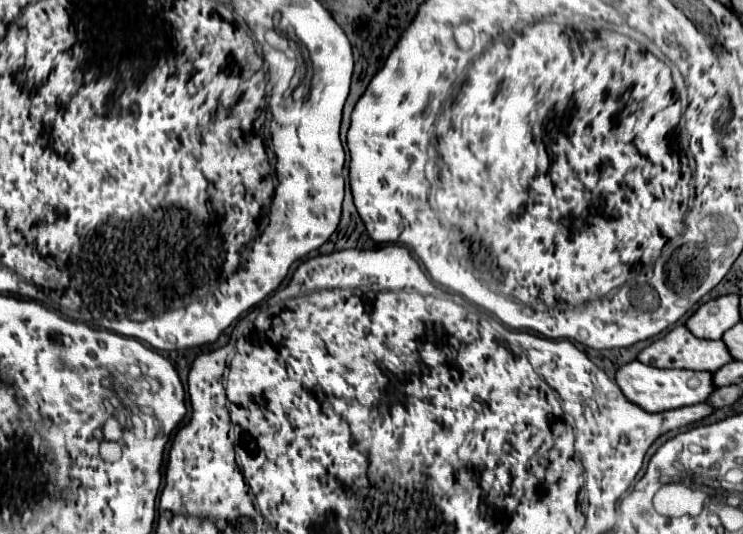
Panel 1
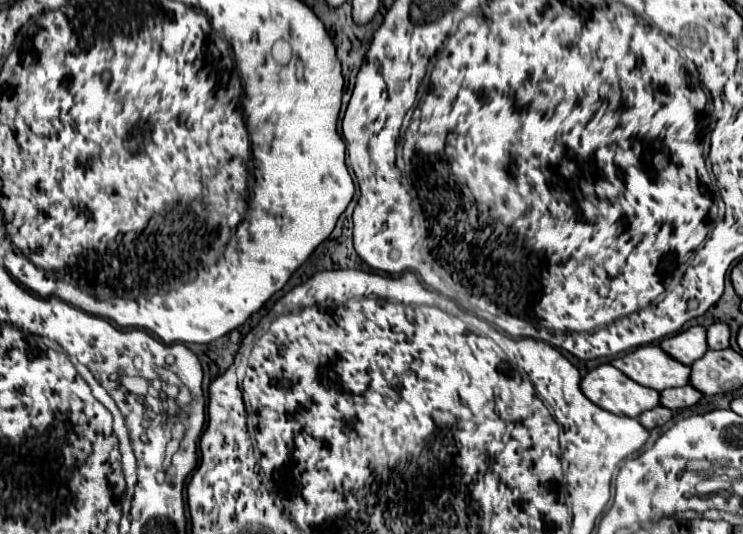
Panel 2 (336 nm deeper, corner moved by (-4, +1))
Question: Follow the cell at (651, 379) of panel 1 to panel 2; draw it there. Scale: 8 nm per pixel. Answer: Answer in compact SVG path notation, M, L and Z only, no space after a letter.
M611 364L591 370L583 378L583 392L593 404L619 416L641 416L661 404L659 390L641 386Z

